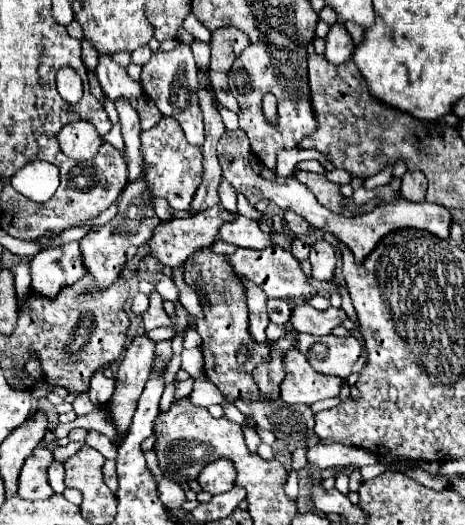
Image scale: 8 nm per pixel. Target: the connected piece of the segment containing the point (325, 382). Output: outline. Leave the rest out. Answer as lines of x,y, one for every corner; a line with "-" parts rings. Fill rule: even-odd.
298,349
286,351
282,359
286,367
286,377
280,383
280,399
286,401
288,405
294,403
312,405
320,399
336,397
340,393
342,379
312,371
310,363

